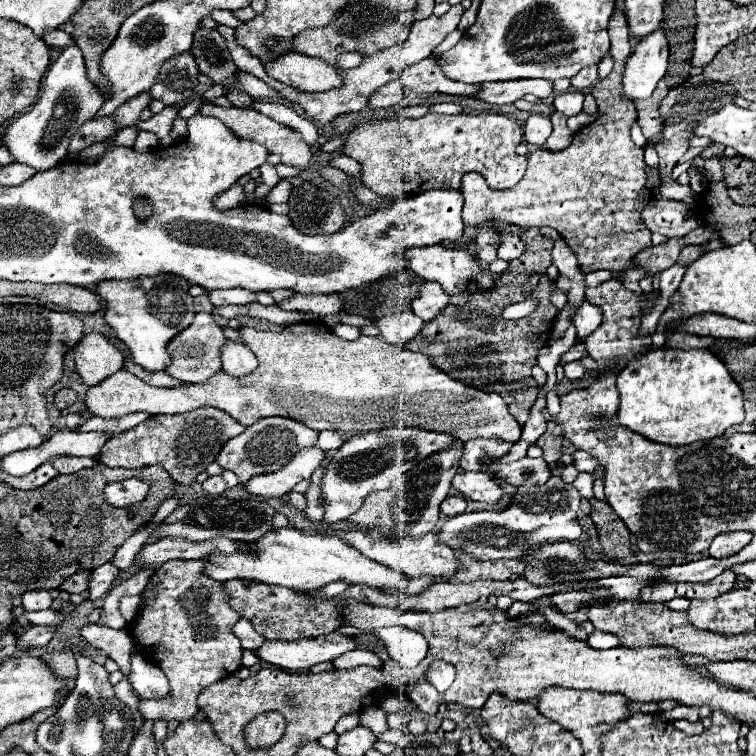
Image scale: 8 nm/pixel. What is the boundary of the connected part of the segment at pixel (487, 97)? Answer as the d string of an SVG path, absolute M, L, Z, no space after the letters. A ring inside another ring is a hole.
M507 80L507 82L487 82L479 84L479 92L473 96L489 104L511 104L525 94L535 94L537 98L549 98L553 94L551 80Z

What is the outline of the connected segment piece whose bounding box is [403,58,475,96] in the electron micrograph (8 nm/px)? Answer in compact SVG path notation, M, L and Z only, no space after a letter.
M425 58L419 64L413 64L411 68L407 68L407 72L403 72L405 88L409 88L411 92L417 92L417 94L433 94L433 92L453 94L453 96L475 94L473 84L463 84L463 82L449 80L441 72L441 66L435 64L435 62L437 62L435 58Z

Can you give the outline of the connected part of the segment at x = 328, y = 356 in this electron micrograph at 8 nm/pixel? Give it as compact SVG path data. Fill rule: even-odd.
M301 322L285 326L281 332L261 332L255 328L241 328L241 336L247 346L259 358L259 368L251 376L235 378L219 372L205 384L185 384L177 388L155 388L127 370L119 370L97 386L91 386L85 398L87 410L99 418L119 418L131 412L155 414L179 414L201 406L213 406L231 414L243 426L251 426L265 416L285 416L307 424L309 428L337 430L345 434L361 434L369 430L381 430L389 426L413 426L435 432L447 432L463 442L473 438L497 438L505 442L519 442L521 424L511 416L507 402L497 392L483 392L467 386L443 370L435 368L429 356L419 352L401 350L387 344L381 338L361 336L353 342L337 338L323 322Z

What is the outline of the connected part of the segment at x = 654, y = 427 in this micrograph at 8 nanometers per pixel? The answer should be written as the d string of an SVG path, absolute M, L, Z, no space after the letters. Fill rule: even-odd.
M655 348L637 358L633 358L619 374L617 388L621 394L621 406L617 412L619 424L631 432L645 436L647 440L669 444L669 446L685 446L697 440L709 440L723 436L729 426L743 422L743 392L737 382L731 378L725 364L709 350L665 350Z

